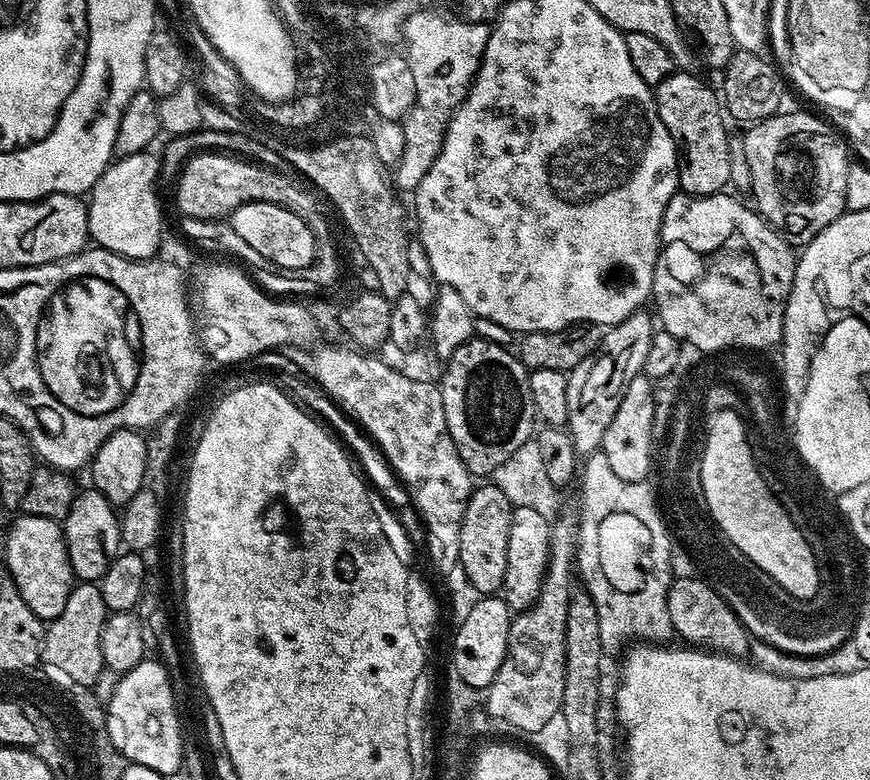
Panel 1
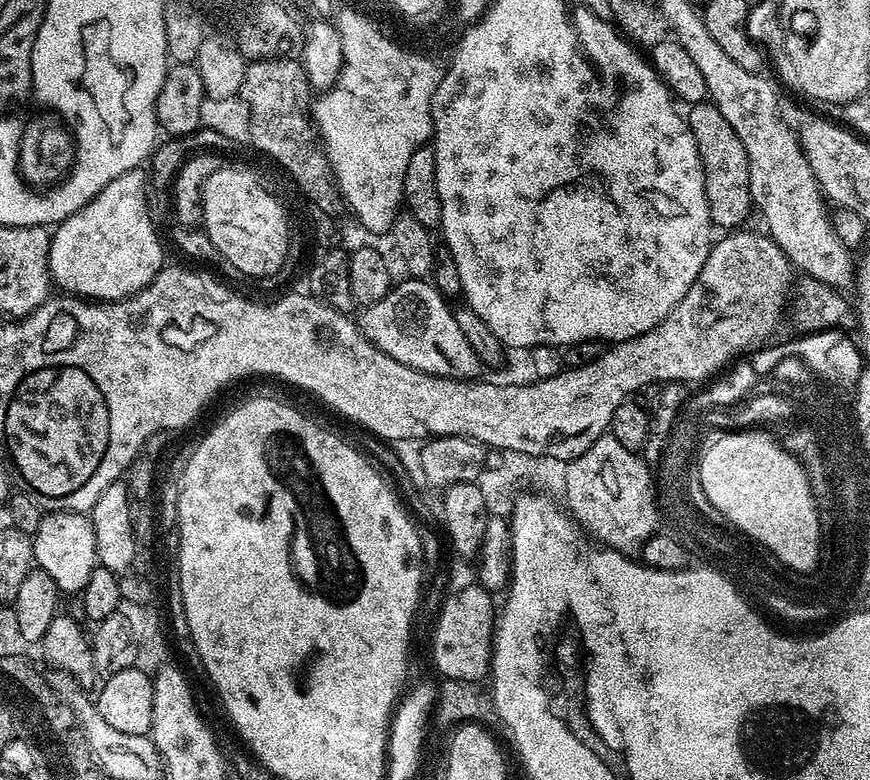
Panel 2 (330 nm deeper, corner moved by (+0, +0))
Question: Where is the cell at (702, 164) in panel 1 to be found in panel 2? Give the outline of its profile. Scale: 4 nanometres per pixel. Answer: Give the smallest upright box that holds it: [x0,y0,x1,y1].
[686,102,753,230]

